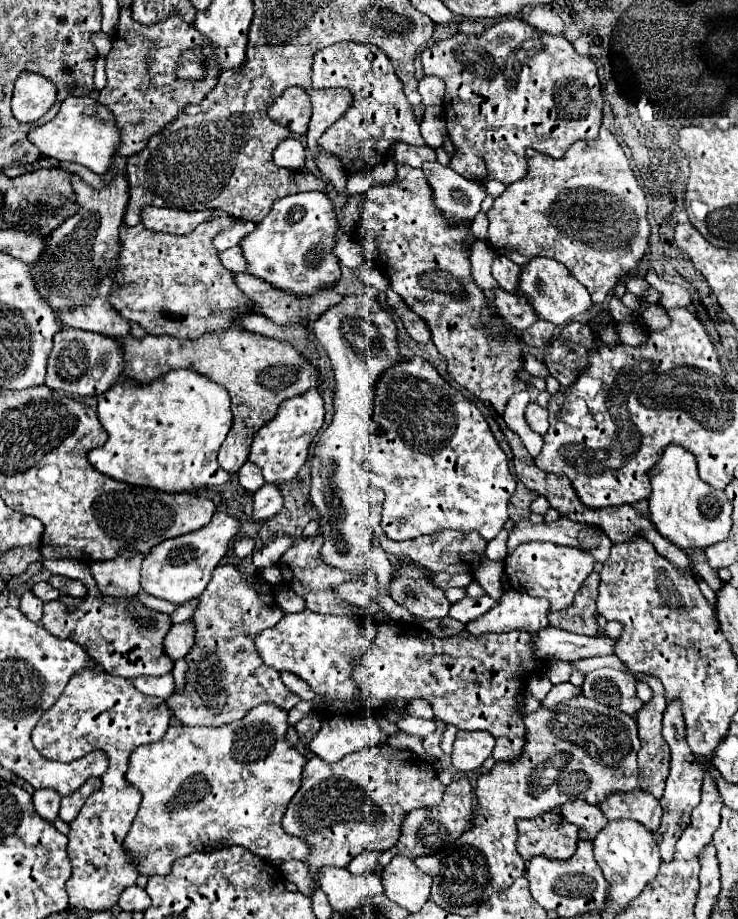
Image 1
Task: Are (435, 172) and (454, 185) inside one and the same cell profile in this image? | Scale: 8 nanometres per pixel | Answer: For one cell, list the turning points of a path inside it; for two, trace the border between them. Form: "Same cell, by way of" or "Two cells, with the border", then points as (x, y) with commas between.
Same cell, by way of (446, 177)

